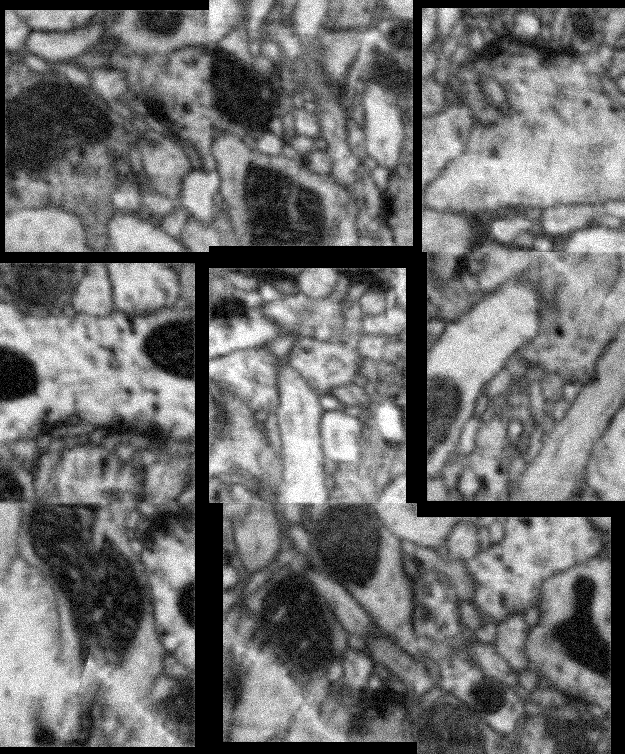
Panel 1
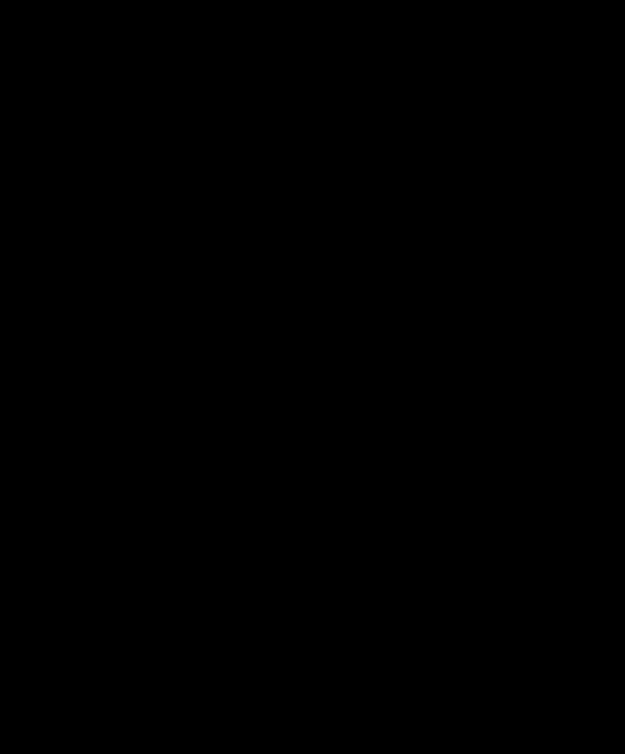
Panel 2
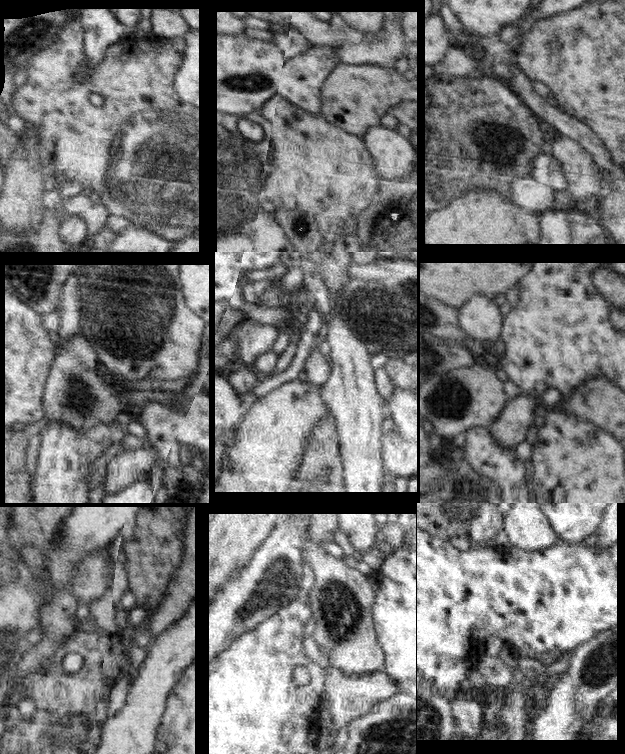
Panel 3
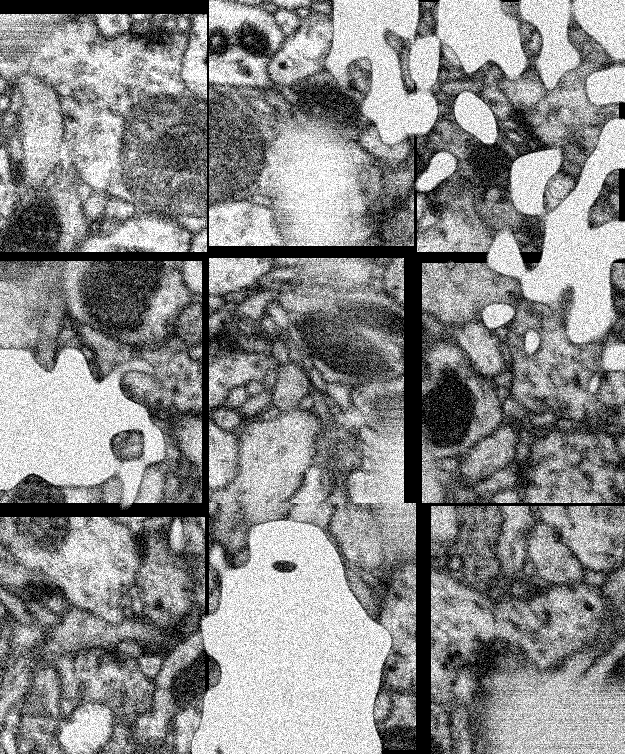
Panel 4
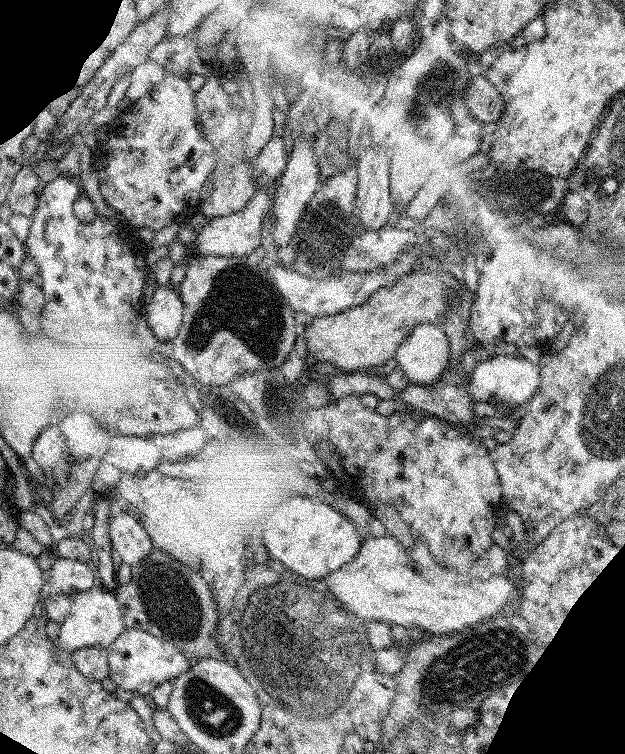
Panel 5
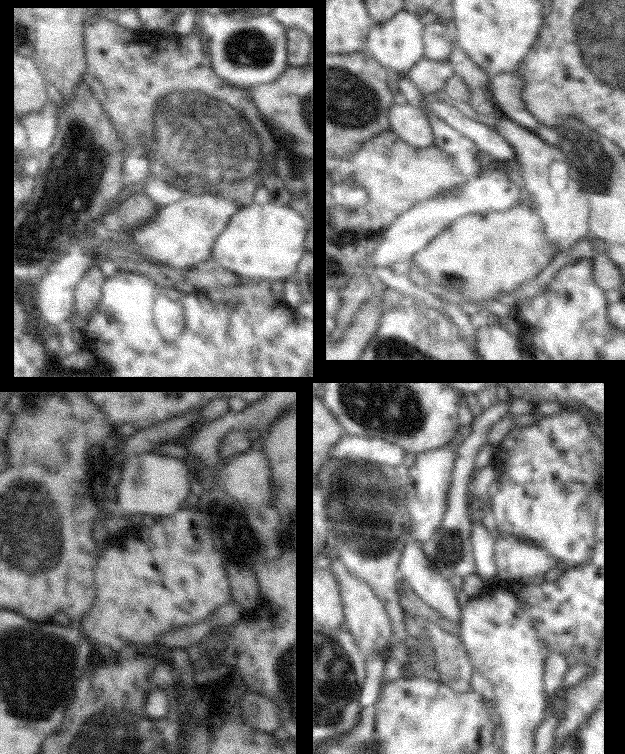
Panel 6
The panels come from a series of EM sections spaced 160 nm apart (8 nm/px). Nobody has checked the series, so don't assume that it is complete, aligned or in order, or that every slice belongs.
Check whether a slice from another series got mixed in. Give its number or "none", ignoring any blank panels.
none

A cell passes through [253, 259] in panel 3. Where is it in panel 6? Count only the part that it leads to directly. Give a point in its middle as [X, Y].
[263, 242]

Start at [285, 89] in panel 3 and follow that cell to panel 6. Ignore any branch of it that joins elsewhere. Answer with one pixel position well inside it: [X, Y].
[342, 26]

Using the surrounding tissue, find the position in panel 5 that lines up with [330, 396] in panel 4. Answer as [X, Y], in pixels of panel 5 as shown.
[301, 356]

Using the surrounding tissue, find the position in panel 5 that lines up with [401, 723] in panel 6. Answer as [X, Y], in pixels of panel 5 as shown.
[388, 23]

